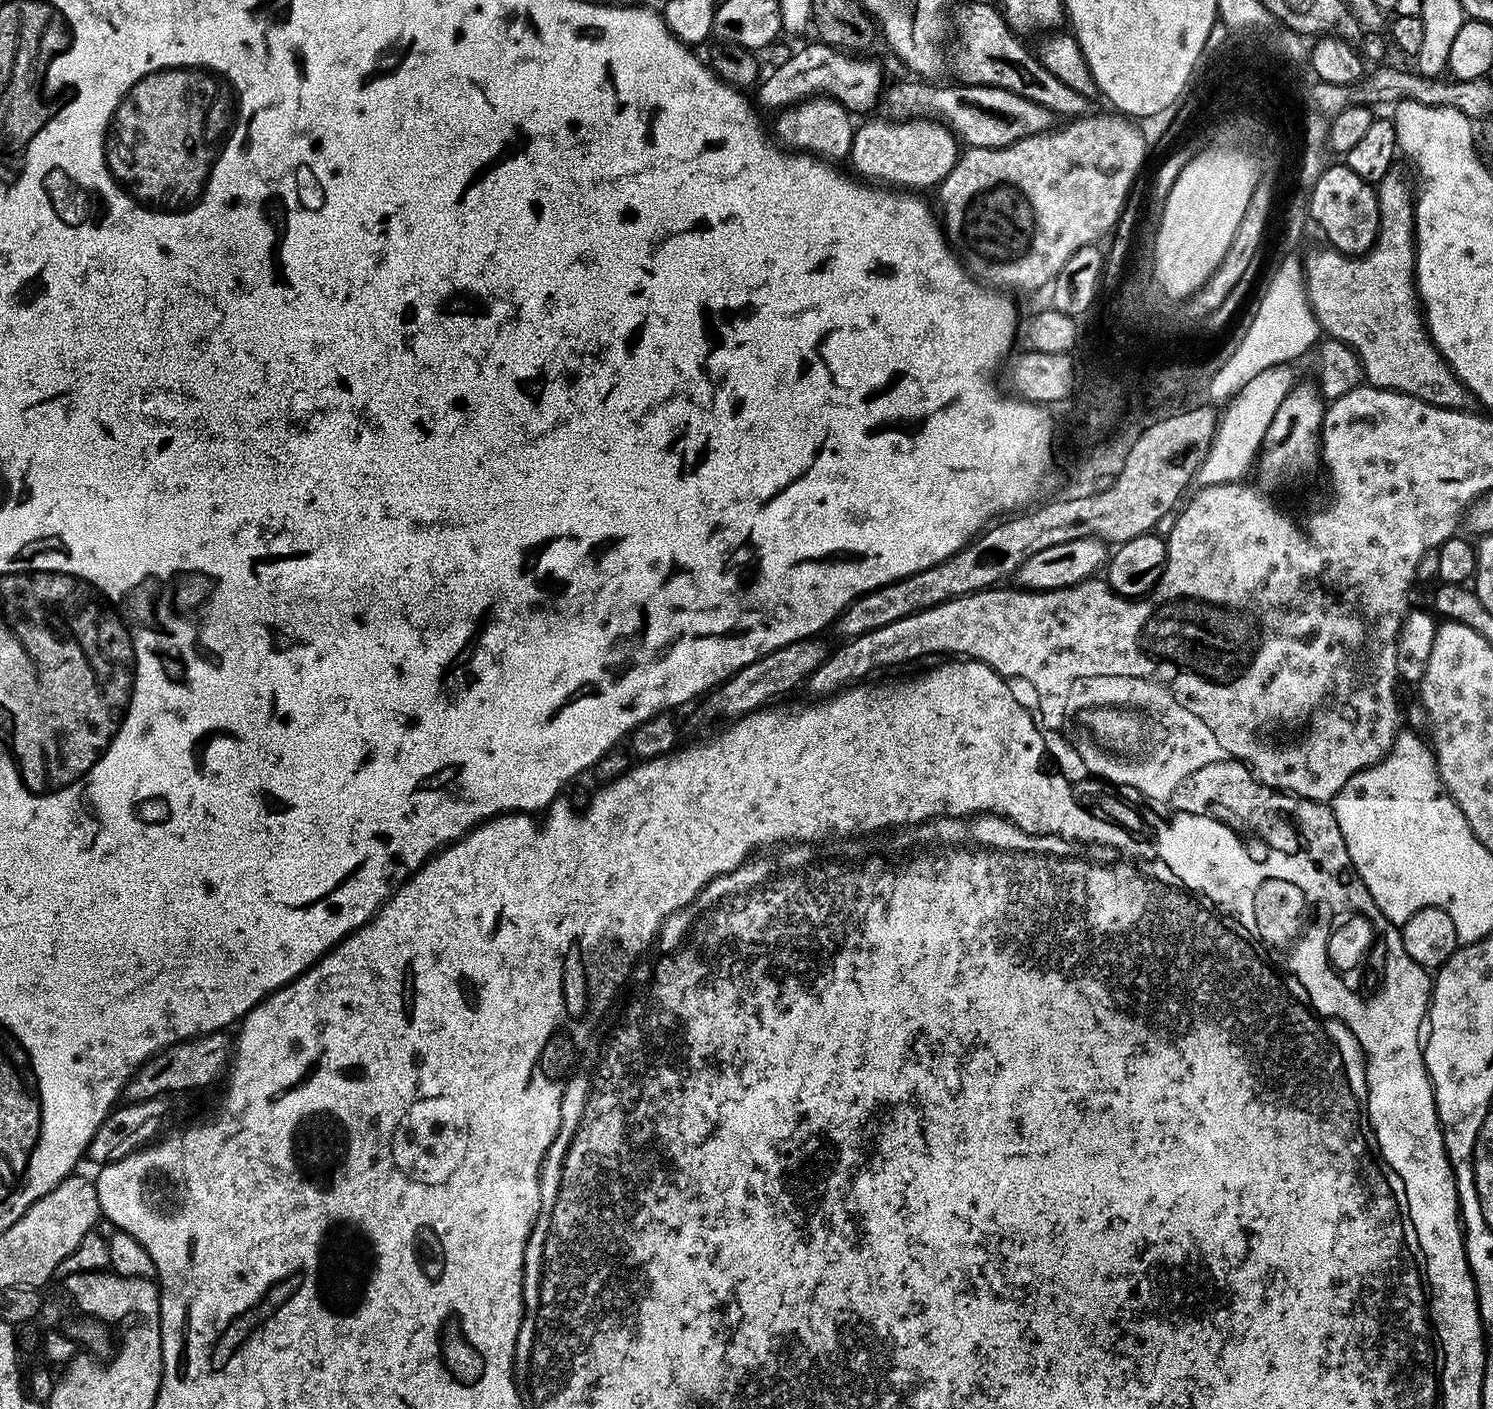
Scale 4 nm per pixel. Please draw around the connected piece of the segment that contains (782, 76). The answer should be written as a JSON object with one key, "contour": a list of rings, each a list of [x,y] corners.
{"contour":[[[811,42],[805,48],[793,51],[786,58],[786,62],[775,65],[772,73],[765,75],[759,81],[761,109],[776,108],[783,110],[809,99],[817,94],[831,96],[837,100],[849,113],[868,112],[881,99],[885,91],[884,72],[876,60],[867,60],[864,54],[849,54],[839,52],[828,44]]]}

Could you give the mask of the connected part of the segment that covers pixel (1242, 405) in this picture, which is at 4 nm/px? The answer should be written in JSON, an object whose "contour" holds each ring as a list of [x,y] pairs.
{"contour":[[[1291,363],[1270,366],[1257,374],[1246,386],[1239,390],[1235,397],[1227,401],[1216,428],[1209,453],[1200,464],[1198,480],[1201,485],[1231,484],[1245,479],[1248,467],[1257,463],[1264,446],[1266,430],[1270,430],[1270,422],[1274,422],[1274,414],[1278,414],[1278,406],[1288,396],[1288,391],[1297,383],[1298,377],[1292,373]]]}

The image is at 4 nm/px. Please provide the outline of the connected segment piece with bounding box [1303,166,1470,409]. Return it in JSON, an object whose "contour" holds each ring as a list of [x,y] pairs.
{"contour":[[[1394,166],[1384,175],[1384,179],[1378,185],[1378,199],[1380,202],[1380,232],[1376,236],[1374,247],[1365,252],[1362,256],[1345,256],[1343,252],[1337,252],[1331,246],[1323,246],[1317,252],[1309,254],[1308,258],[1303,261],[1304,278],[1307,285],[1307,294],[1309,306],[1312,308],[1313,314],[1321,329],[1331,339],[1341,340],[1343,344],[1350,345],[1355,349],[1357,356],[1360,359],[1360,364],[1363,366],[1365,381],[1374,388],[1385,388],[1386,390],[1394,390],[1395,392],[1405,392],[1414,398],[1424,400],[1428,404],[1433,404],[1439,408],[1459,408],[1463,409],[1467,400],[1470,400],[1470,393],[1456,373],[1453,372],[1451,366],[1444,360],[1444,355],[1436,349],[1436,345],[1432,343],[1432,337],[1428,335],[1426,321],[1422,315],[1420,298],[1416,287],[1416,206],[1414,203],[1414,188],[1407,184],[1408,176],[1400,169],[1400,166]]]}

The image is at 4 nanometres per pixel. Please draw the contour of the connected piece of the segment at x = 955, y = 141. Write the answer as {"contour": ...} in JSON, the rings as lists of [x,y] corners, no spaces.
{"contour":[[[932,118],[883,119],[870,120],[853,131],[851,154],[848,160],[857,171],[855,173],[867,181],[904,190],[920,192],[924,190],[922,188],[937,187],[956,165],[960,153],[960,142],[956,134],[946,124]]]}

